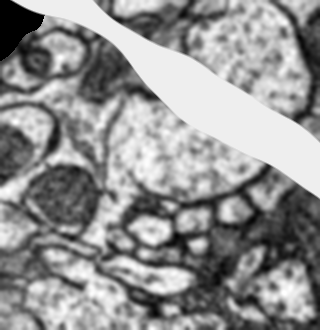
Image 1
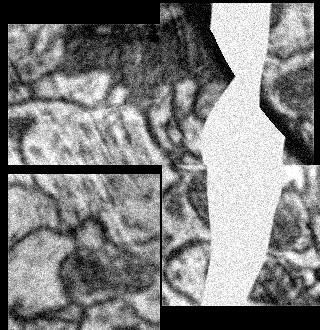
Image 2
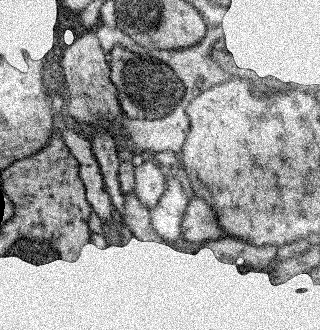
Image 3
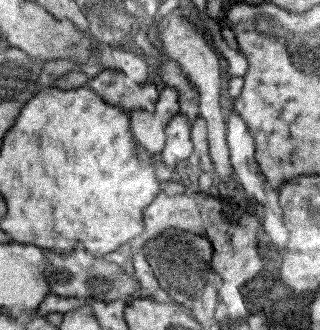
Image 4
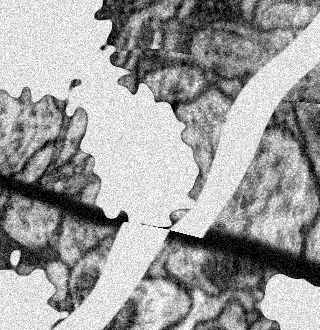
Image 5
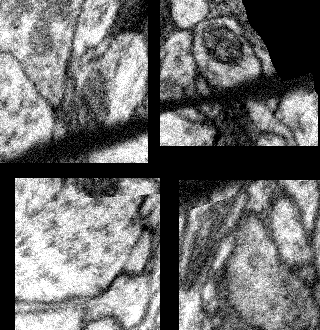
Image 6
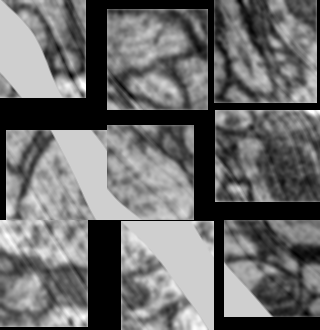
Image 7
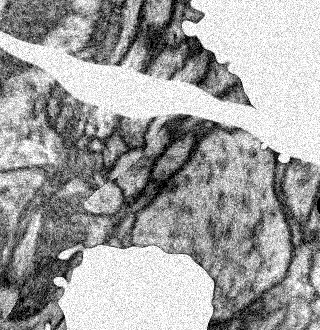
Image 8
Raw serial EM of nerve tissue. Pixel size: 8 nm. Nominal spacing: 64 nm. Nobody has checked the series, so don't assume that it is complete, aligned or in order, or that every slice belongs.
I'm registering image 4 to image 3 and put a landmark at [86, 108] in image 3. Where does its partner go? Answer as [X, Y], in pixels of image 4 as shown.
[240, 227]

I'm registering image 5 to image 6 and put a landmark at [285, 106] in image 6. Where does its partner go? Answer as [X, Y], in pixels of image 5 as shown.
[259, 329]

